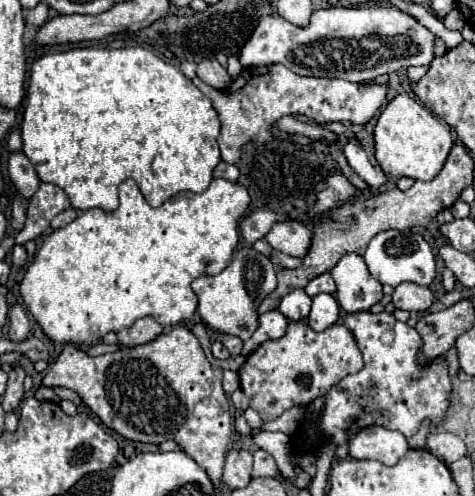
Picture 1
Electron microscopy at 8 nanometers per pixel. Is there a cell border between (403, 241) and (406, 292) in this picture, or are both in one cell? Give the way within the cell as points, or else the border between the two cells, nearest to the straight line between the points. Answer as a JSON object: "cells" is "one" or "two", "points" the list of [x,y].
{"cells":"two","points":[[395,288],[397,287],[397,285],[400,285],[404,282],[416,283],[417,285],[422,285],[423,287],[431,287]]}

